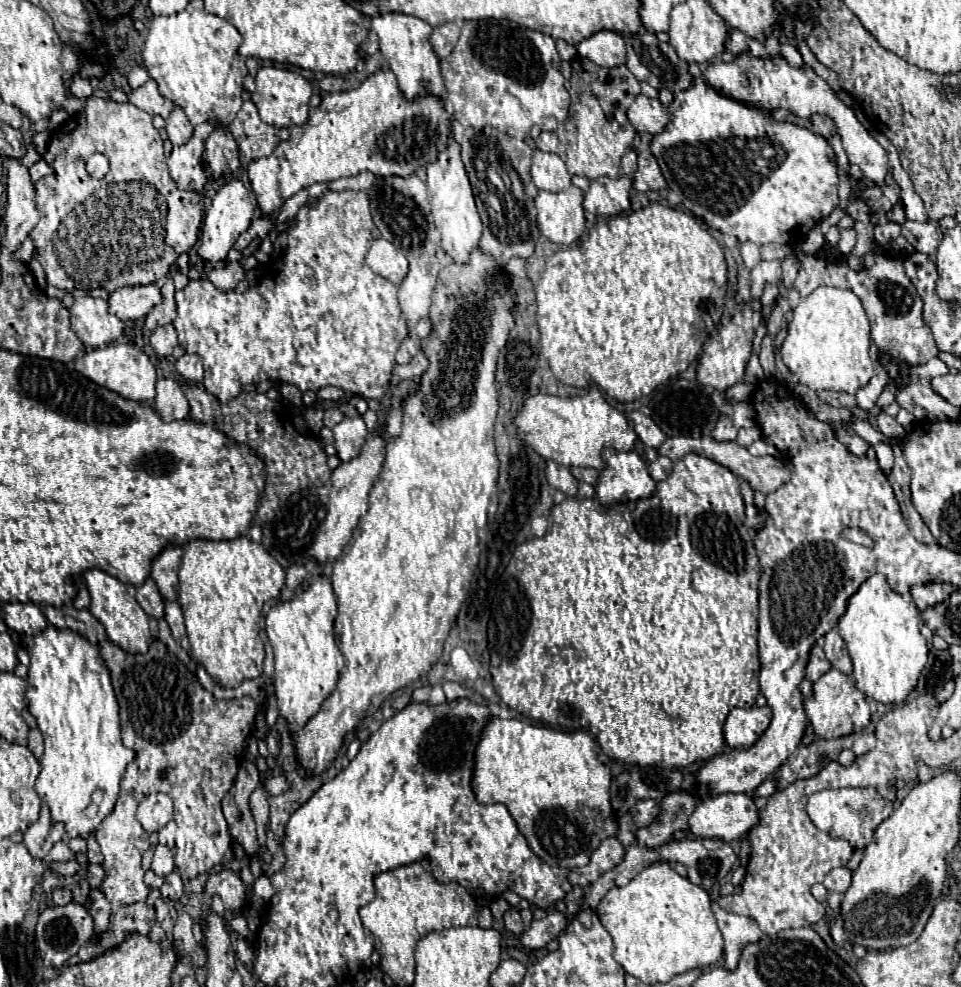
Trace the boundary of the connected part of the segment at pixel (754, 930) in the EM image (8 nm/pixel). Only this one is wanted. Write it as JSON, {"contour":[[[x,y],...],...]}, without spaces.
{"contour":[[[712,902],[712,912],[718,920],[718,928],[724,936],[724,968],[734,970],[746,944],[758,942],[762,932],[758,924],[748,916],[738,916],[722,910],[718,902]]]}

